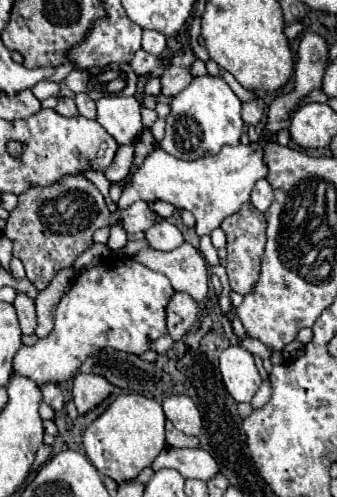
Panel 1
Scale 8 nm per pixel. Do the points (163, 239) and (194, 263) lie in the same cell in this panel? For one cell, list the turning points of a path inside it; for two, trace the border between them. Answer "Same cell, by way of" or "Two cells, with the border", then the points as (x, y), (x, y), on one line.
Two cells, with the border (148, 246), (152, 247), (154, 250), (170, 251), (178, 248), (178, 246), (181, 246), (185, 241)

